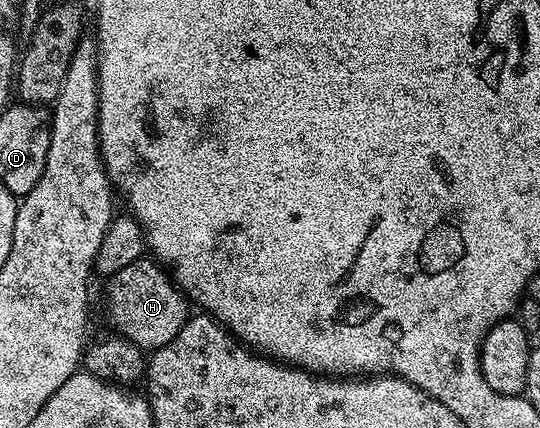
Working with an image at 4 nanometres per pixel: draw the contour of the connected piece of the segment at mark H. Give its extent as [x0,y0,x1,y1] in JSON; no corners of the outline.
[107,258,190,350]

